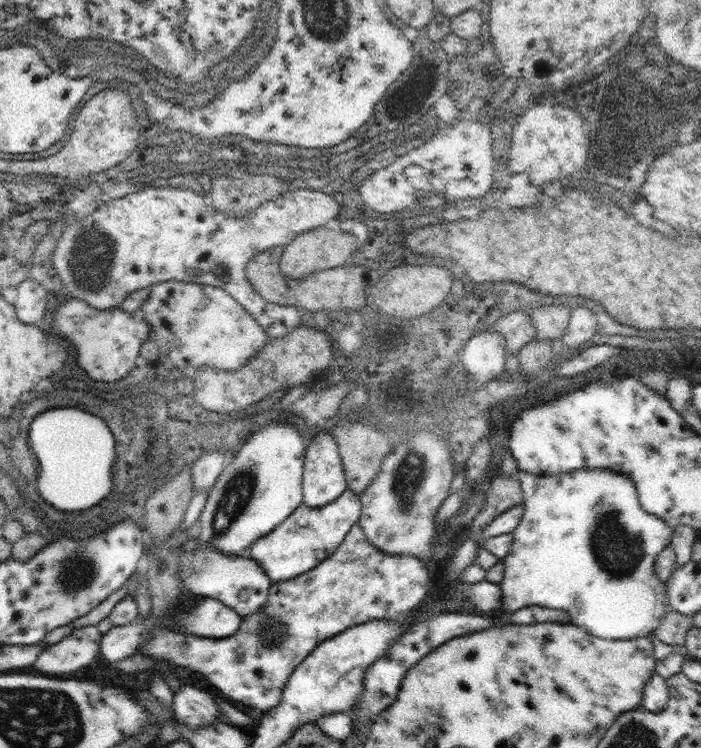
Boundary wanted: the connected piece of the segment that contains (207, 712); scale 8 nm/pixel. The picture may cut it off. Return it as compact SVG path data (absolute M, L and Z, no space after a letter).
M181 684L177 694L173 696L171 710L173 718L177 718L181 726L187 726L193 732L223 720L219 704L209 694L185 684Z

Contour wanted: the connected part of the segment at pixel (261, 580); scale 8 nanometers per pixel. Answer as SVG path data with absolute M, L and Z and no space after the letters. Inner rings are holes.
M191 544L187 546L187 550L181 550L179 554L179 574L181 574L181 584L185 592L191 592L199 598L211 598L217 600L229 608L233 608L241 618L247 616L255 616L261 614L263 606L267 604L267 594L271 588L271 582L267 580L267 574L263 572L263 568L257 566L257 562L253 562L251 552L243 552L239 558L227 558L219 552L207 550L203 548L203 552L193 554ZM191 564L195 566L195 570L191 572Z

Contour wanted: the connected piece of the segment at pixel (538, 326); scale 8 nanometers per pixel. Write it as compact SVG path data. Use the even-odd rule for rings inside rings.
M551 304L551 306L543 306L543 308L537 308L537 310L531 310L529 312L529 318L535 326L535 338L539 342L543 340L555 340L559 336L563 336L567 324L569 324L569 316L571 316L571 310L561 304Z

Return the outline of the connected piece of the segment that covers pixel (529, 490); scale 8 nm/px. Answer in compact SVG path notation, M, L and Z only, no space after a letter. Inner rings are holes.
M579 470L579 472L571 472L571 474L559 474L559 476L533 476L529 472L517 472L519 474L519 484L523 490L523 514L521 520L517 524L517 528L511 532L513 536L513 544L511 550L507 552L507 556L503 558L503 580L499 582L499 590L501 590L501 606L499 610L507 610L507 612L519 612L521 608L527 606L547 606L553 610L563 610L569 614L569 620L573 626L583 628L587 634L597 636L601 640L633 640L633 638L647 638L651 632L655 632L655 628L661 624L665 612L669 610L667 606L667 584L661 584L657 574L655 574L655 560L659 556L661 550L665 550L671 542L673 530L659 520L657 516L647 514L645 510L641 510L639 504L639 496L635 490L635 484L621 474L609 472L609 470Z

